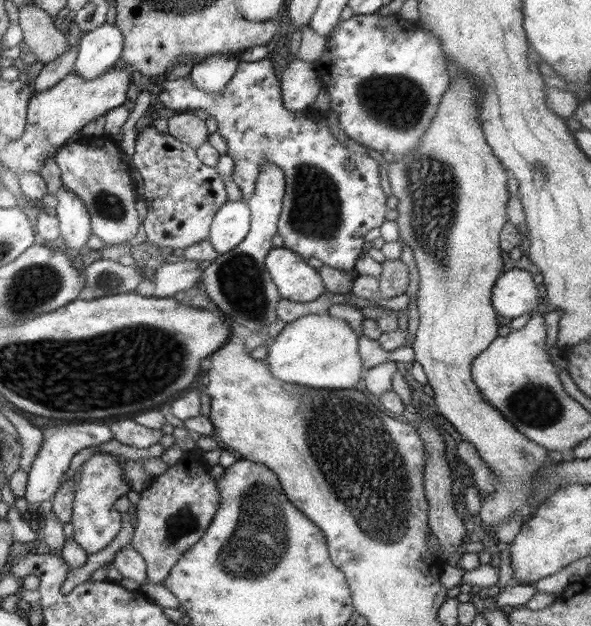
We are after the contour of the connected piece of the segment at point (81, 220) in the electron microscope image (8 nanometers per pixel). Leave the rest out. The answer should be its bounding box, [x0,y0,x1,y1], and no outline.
[51,186,91,257]

